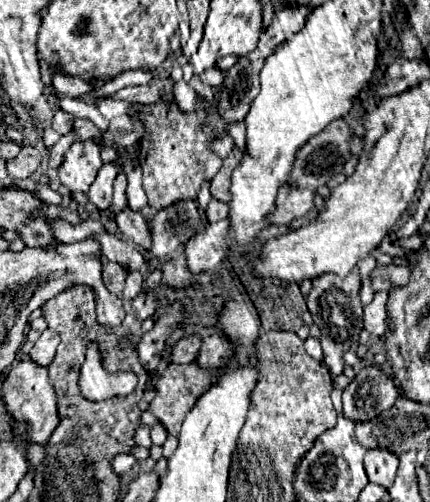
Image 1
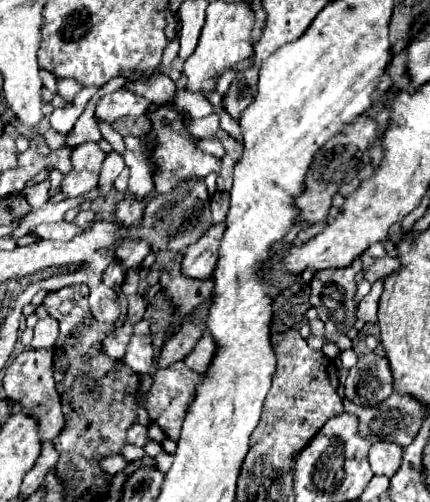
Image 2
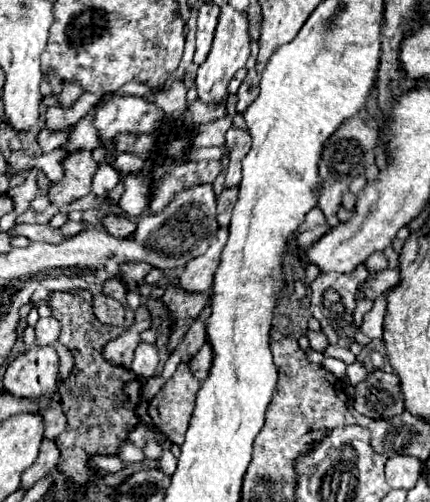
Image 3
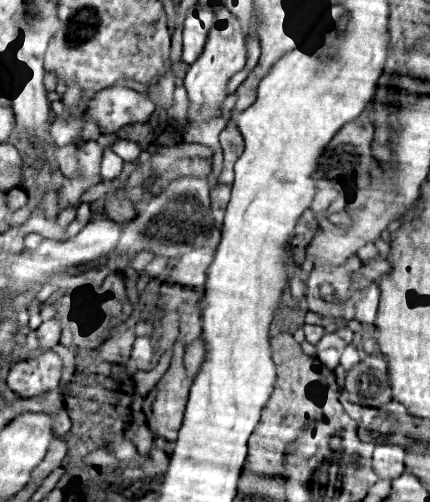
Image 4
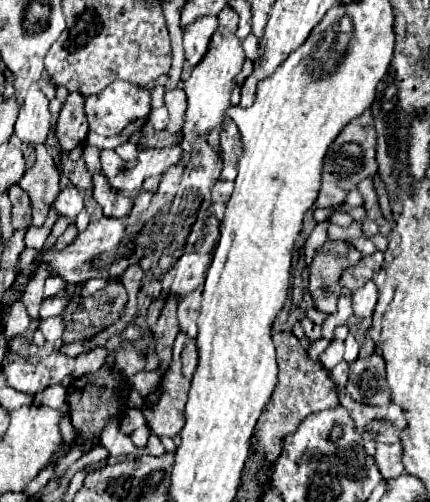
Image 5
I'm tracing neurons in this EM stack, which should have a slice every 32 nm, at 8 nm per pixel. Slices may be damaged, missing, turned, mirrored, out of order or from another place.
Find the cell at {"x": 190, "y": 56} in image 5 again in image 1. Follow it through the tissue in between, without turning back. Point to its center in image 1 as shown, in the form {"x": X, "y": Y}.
{"x": 199, "y": 8}

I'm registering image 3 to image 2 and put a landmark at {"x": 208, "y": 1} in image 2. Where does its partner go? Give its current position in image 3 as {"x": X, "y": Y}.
{"x": 218, "y": 4}

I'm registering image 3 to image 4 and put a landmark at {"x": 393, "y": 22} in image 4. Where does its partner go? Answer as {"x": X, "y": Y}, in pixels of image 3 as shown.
{"x": 389, "y": 15}

